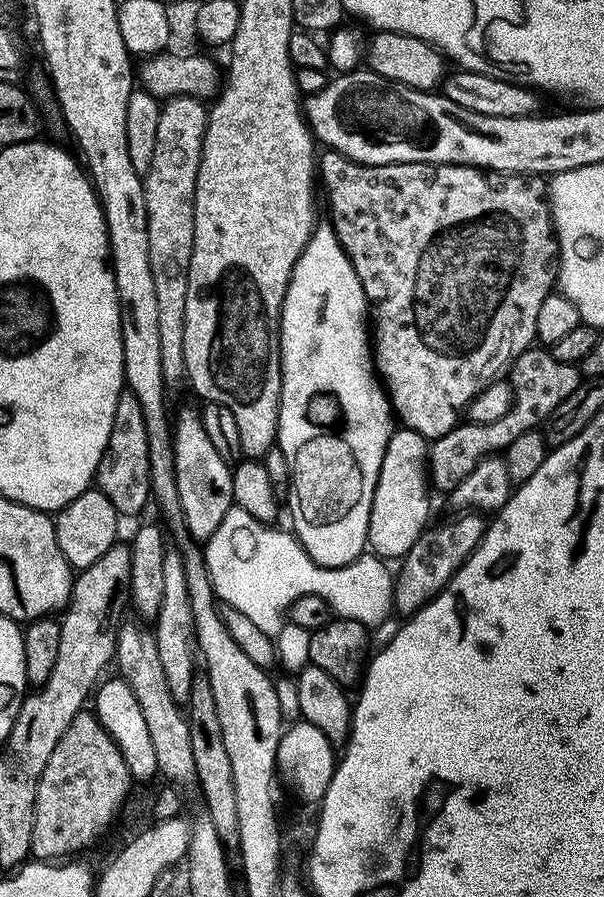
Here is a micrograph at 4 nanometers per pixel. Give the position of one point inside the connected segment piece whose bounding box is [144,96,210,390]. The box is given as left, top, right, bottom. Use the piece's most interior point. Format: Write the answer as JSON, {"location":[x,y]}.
{"location":[171,183]}

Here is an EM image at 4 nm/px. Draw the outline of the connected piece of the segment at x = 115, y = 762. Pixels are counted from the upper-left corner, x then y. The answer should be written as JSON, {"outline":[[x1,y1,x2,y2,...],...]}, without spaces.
{"outline":[[91,711,81,712,74,722,70,722,70,730,66,730,66,738,58,742,58,750,54,750,54,758,50,758,50,766,46,766,46,774,42,774,42,782,38,786,38,806,34,818,34,846,32,856,40,862,60,862,72,858,75,852,88,848,112,823,116,815,124,808,128,800,128,791,134,787,134,780,128,773,119,747,112,740,111,734,101,727,99,720]]}

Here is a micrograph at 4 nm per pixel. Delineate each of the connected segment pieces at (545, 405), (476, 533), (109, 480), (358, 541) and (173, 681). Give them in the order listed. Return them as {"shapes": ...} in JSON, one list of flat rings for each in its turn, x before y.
{"shapes":[[[533,346,527,352,522,353,512,365,510,383,516,395,510,414,506,414,502,422,471,429,472,440,480,448,507,449,508,445,522,434,537,431,541,426,547,425,558,408,581,387,582,372,575,364,555,360,551,351,540,346]],[[460,514,452,520,449,524,444,524,441,528,435,526,429,527,418,538,418,542,414,546,414,550,410,550,410,554,405,556,402,563,399,565,400,574,395,577,395,611,401,612,404,618,411,618,420,611,421,608,427,606,431,600,438,598,444,593,444,588,460,571,460,567,468,561,473,554,476,553,480,543,484,541,484,534,486,531,486,520,480,514]],[[125,391,120,396,118,411,115,414,114,430,106,454,96,472,95,485,112,502,122,518,128,519,140,515,152,498,151,472,149,462,149,432,146,426,145,412,141,402,132,392]],[[331,226,317,227,312,233,310,242,296,264,288,293,284,299,284,310,280,314,280,365,282,366,282,402,280,403,280,435,278,446,288,463,290,477,290,501,292,500,292,524,294,535,304,547,304,552,314,563,324,568,340,568,350,566,369,547,368,531,374,506,374,494,378,490,378,478,382,474,382,462,386,458,386,450,392,441,394,431,394,409,392,401,378,375,374,359,374,344,370,339,370,305,362,282,340,245,340,236]],[[169,547,164,558,165,591,158,619,154,622,154,635,166,682,177,704,187,705,192,699,193,678,196,675,194,662,198,660,195,620,185,570,185,555,182,550]]]}

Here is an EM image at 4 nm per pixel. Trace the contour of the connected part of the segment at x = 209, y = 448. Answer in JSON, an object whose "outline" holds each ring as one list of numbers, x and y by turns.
{"outline":[[192,412,184,416,184,421,174,428,176,452,176,481,178,498,184,511,184,523,188,526,188,535,194,541,207,542,215,538,223,519,234,507,233,469,229,461,215,449,204,428,203,419]]}

